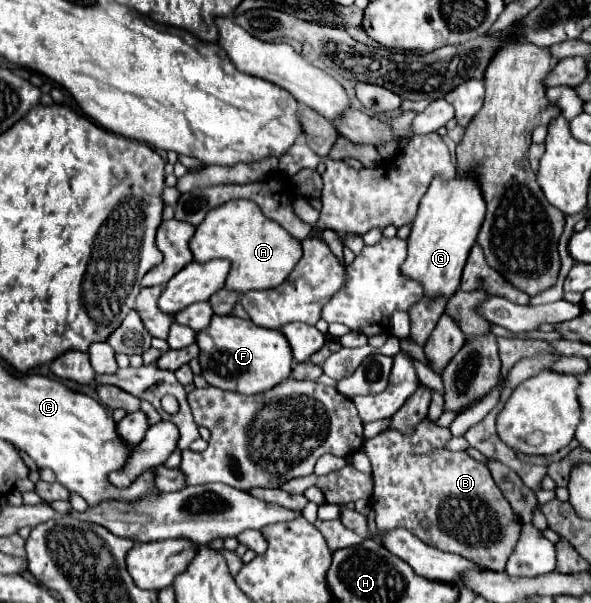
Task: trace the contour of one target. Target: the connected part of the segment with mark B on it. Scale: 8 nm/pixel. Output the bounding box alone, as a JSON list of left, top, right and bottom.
[361,420,523,572]

